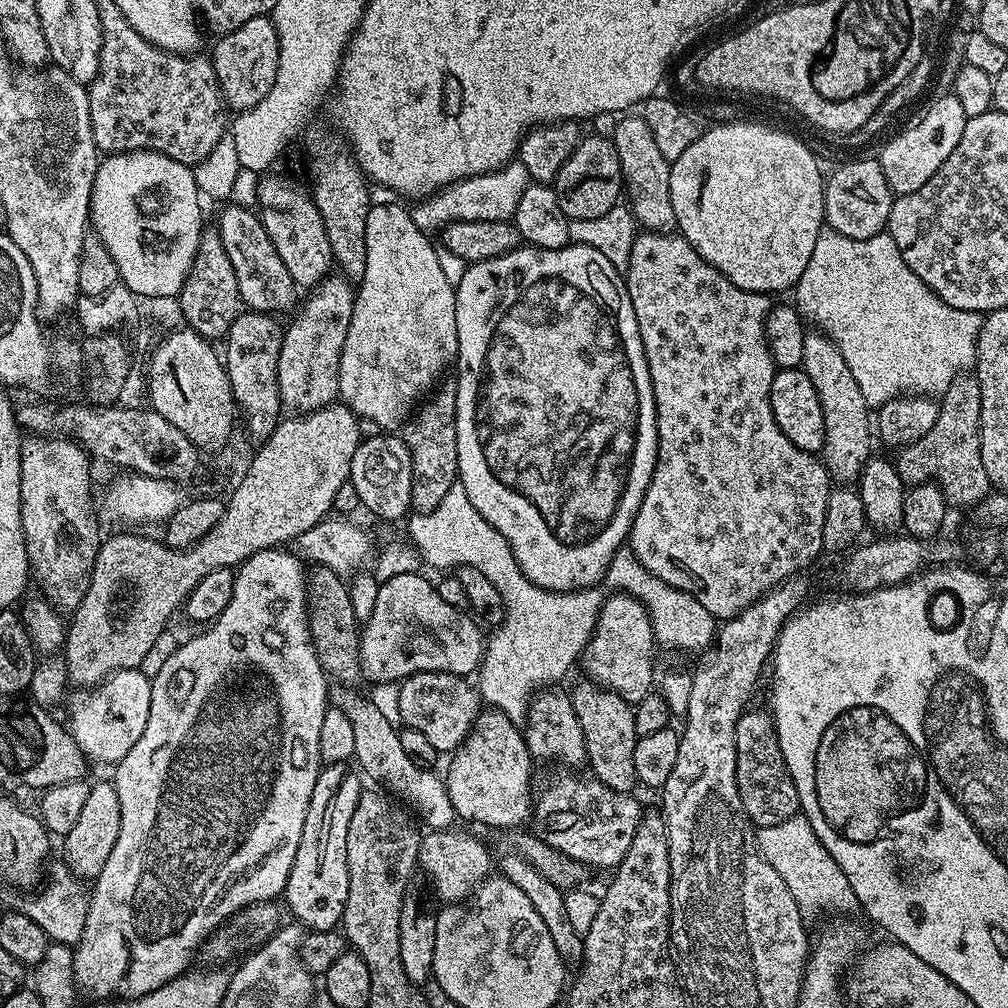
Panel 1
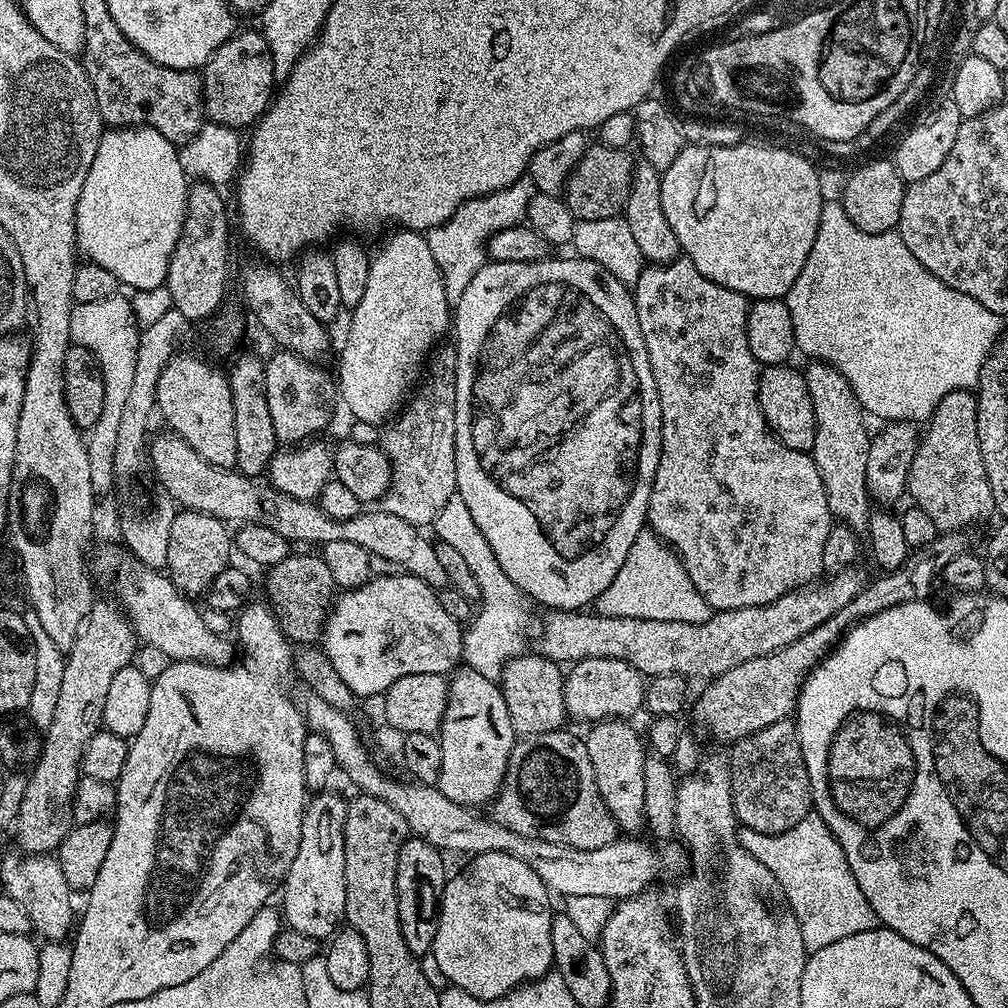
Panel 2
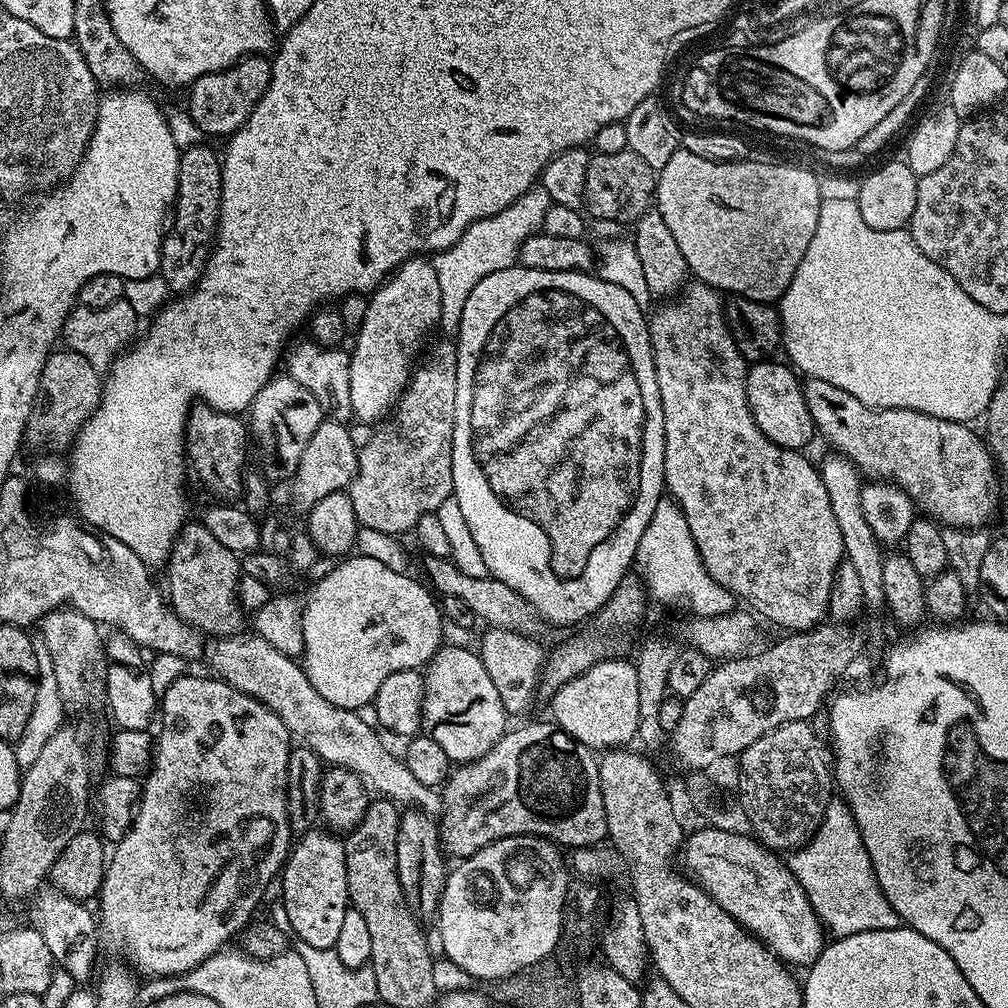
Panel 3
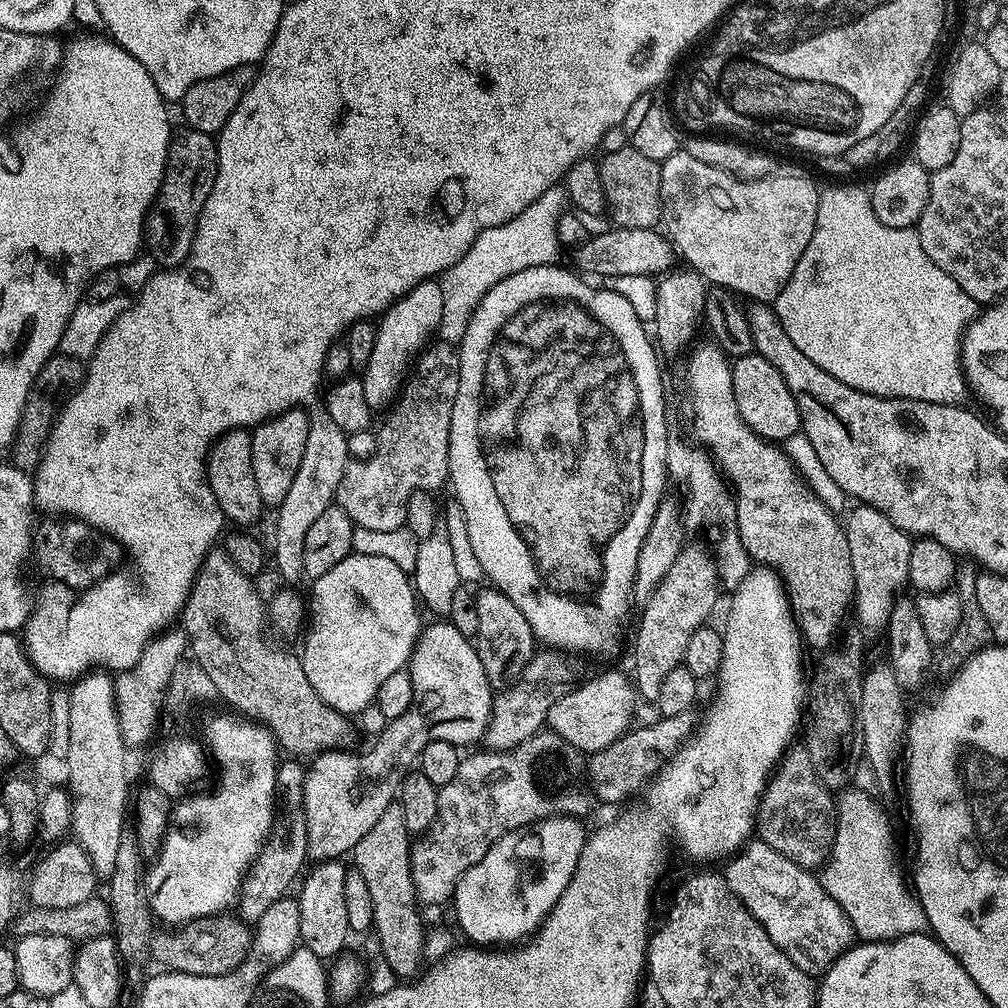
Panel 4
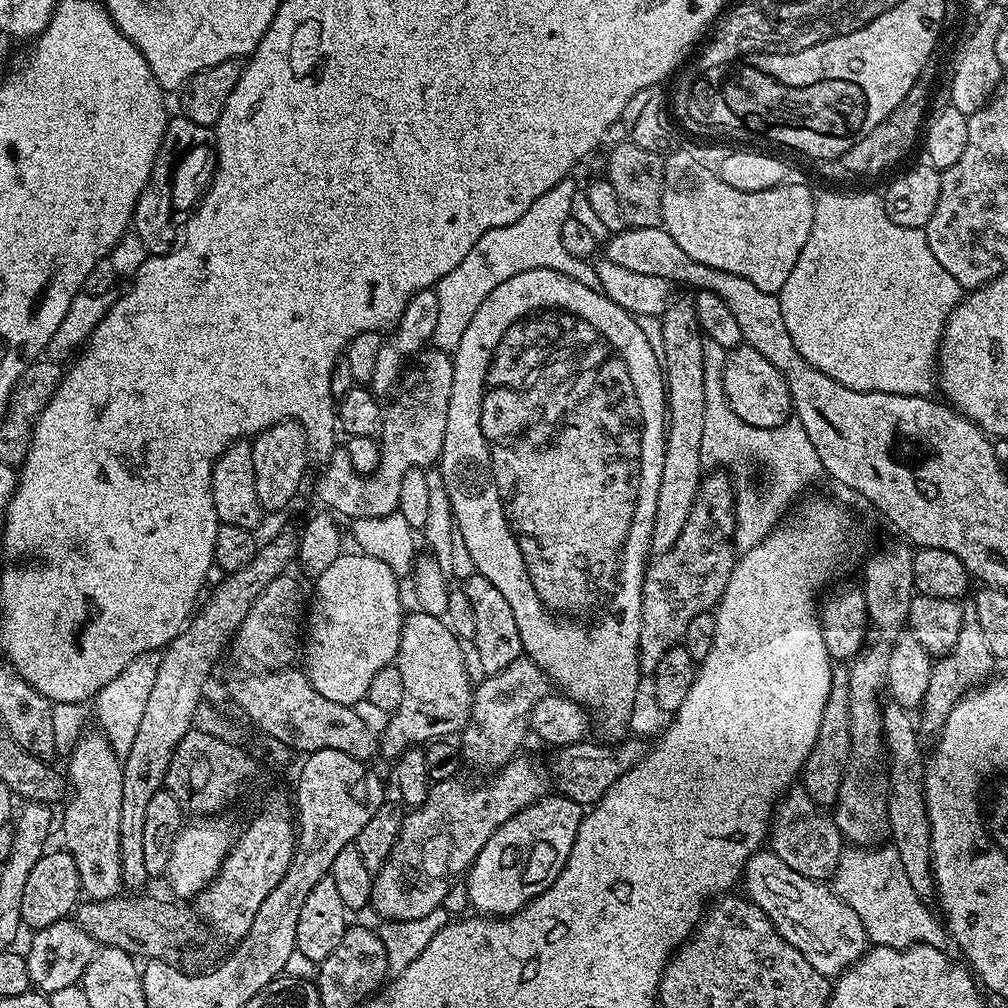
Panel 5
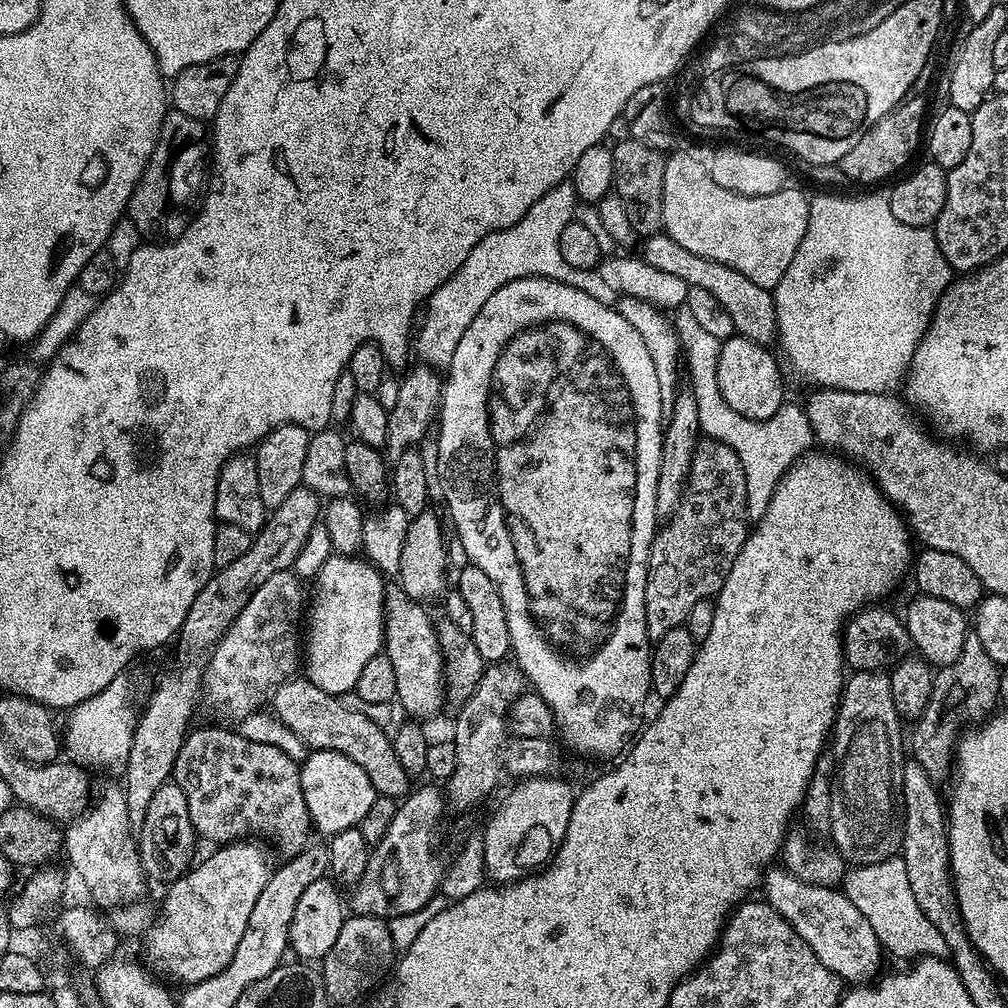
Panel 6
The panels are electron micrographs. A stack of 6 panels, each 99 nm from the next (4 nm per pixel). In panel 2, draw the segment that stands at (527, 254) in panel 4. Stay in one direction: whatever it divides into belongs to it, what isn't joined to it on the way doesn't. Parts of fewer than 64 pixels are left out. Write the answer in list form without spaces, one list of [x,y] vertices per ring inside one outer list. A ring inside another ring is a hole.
[[[522,178],[502,190],[491,192],[488,196],[468,200],[456,208],[454,215],[445,224],[431,228],[426,233],[430,254],[434,254],[434,262],[438,262],[438,270],[442,274],[449,302],[460,300],[466,286],[470,286],[474,274],[478,274],[478,270],[484,268],[488,239],[498,234],[498,230],[506,230],[515,224],[525,223],[530,202],[537,194],[531,180]]]

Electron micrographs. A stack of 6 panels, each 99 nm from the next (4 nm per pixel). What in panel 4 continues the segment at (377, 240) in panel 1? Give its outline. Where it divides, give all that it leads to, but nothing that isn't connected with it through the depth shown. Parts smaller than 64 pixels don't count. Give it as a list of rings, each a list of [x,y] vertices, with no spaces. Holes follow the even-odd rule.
[[[435,279],[420,281],[390,307],[384,309],[376,324],[374,350],[370,354],[368,363],[362,368],[366,402],[369,408],[379,410],[385,407],[384,409],[387,409],[393,403],[391,400],[395,396],[397,399],[416,357],[429,343],[428,335],[431,332],[433,335],[439,329],[441,318],[442,290]]]

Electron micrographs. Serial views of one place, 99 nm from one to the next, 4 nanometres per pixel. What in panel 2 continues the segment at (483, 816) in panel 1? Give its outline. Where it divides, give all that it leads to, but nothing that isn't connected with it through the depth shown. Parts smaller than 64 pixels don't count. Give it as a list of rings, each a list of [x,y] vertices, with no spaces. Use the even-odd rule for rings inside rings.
[[[461,667],[448,686],[448,709],[440,723],[438,739],[442,746],[440,791],[465,808],[491,805],[504,786],[510,754],[518,739],[499,683],[482,678],[472,668]]]

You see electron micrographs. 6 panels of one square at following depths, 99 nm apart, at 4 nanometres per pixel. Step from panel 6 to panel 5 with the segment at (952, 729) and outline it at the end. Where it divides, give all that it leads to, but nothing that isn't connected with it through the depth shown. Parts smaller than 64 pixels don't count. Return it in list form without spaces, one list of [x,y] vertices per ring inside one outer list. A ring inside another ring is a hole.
[[[971,602],[965,603],[958,643],[954,645],[954,650],[939,657],[930,670],[930,687],[926,690],[926,698],[918,712],[919,731],[939,733],[944,727],[950,710],[954,710],[954,706],[962,697],[979,688],[993,675],[992,667],[995,664],[998,664],[998,657],[990,650],[984,631],[982,631],[982,625],[978,622],[978,614]]]

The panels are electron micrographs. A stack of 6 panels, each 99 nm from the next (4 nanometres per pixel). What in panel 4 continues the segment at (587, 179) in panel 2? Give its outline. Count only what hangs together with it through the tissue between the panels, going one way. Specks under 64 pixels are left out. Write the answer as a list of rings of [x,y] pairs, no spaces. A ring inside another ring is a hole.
[[[630,146],[612,148],[604,157],[599,157],[600,185],[604,191],[604,202],[607,215],[611,223],[617,228],[656,228],[661,223],[662,213],[662,174],[660,173],[661,161],[654,158],[646,158],[646,154],[638,154]]]

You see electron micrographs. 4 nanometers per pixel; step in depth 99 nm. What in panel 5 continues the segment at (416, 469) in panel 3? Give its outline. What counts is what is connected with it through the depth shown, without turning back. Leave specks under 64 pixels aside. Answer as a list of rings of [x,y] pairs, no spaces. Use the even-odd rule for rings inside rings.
[[[435,346],[425,347],[407,365],[406,371],[399,381],[398,393],[400,392],[401,398],[404,399],[404,408],[398,409],[393,416],[392,413],[390,416],[390,428],[392,424],[392,485],[390,488],[379,488],[376,484],[367,484],[364,481],[367,479],[354,470],[347,451],[337,450],[323,461],[324,469],[321,470],[320,477],[316,480],[316,496],[324,503],[321,505],[325,509],[331,510],[337,517],[345,518],[344,516],[348,516],[349,521],[364,518],[382,518],[383,515],[390,515],[395,512],[398,506],[398,488],[402,486],[402,474],[406,474],[406,470],[411,468],[427,469],[429,466],[435,465],[440,459],[440,451],[446,438],[446,418],[450,410],[450,394],[453,386],[453,357],[441,348]]]

